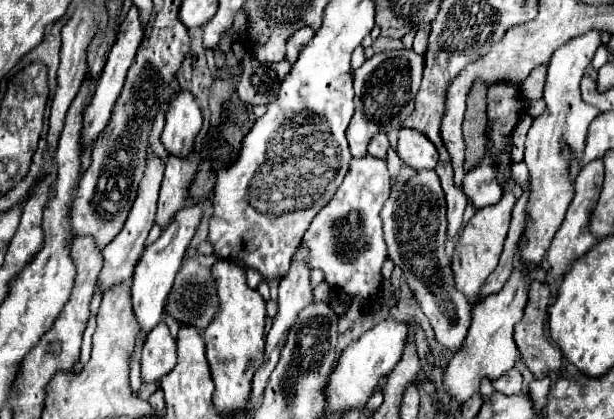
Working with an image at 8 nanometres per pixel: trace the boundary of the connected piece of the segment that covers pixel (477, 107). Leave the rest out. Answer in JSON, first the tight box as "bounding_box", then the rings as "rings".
{"bounding_box":[463,80,487,170],"rings":[[[475,80],[469,96],[467,96],[467,112],[463,122],[463,138],[465,138],[465,170],[473,170],[485,156],[485,96],[487,84],[483,80]]]}

